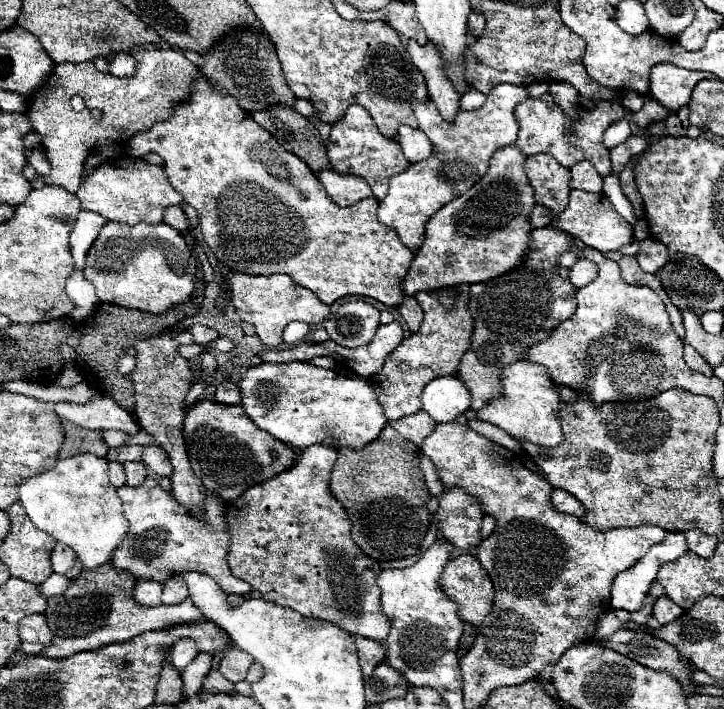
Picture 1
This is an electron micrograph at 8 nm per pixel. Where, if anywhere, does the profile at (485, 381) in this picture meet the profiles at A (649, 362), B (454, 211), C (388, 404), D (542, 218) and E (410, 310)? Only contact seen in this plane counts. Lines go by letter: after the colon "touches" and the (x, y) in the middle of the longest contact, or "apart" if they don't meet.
A: touches (556, 327)
B: touches (508, 269)
C: touches (471, 332)
D: touches (543, 227)
E: apart

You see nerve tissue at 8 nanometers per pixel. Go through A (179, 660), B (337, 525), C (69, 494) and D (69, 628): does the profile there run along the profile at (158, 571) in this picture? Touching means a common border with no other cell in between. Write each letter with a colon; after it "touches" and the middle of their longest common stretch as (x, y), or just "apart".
A: apart
B: touches (228, 533)
C: touches (125, 519)
D: touches (123, 571)

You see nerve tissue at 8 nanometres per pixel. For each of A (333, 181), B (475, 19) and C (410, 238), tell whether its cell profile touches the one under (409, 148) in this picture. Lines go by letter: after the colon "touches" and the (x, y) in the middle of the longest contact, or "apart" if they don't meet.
A: apart
B: apart
C: touches (431, 144)

